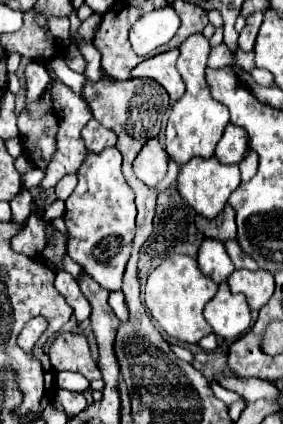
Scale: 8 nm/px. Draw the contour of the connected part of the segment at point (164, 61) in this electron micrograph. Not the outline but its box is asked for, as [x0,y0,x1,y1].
[132,50,184,100]

